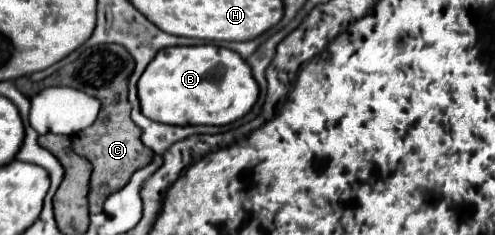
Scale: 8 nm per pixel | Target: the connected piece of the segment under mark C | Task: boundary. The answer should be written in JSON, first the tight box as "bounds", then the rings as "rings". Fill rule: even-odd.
{"bounds":[36,45,152,213],"rings":[[[98,45],[86,49],[74,63],[62,67],[48,79],[44,79],[36,87],[48,87],[48,85],[66,85],[74,87],[78,91],[84,91],[96,99],[100,99],[100,115],[92,127],[88,127],[82,133],[74,133],[72,139],[72,149],[74,153],[86,157],[92,163],[92,179],[90,179],[90,213],[100,213],[104,201],[108,195],[116,193],[122,185],[128,183],[130,175],[144,165],[150,163],[152,151],[140,141],[140,129],[134,125],[130,119],[130,103],[126,99],[126,89],[128,89],[128,73],[134,69],[134,59],[122,45]]]}

